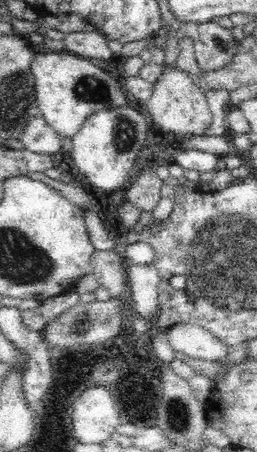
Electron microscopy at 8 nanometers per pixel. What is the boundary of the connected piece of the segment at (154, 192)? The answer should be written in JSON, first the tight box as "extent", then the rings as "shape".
{"extent":[126,169,163,213],"shape":[[[144,169],[127,188],[126,202],[151,213],[160,200],[162,185],[163,181],[156,175],[156,171]]]}

